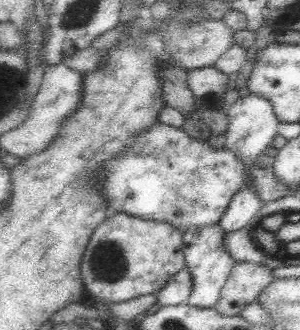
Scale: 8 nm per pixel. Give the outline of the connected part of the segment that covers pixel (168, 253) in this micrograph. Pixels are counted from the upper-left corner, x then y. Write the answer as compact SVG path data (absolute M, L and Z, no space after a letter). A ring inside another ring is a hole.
M118 212L106 218L88 242L81 261L81 280L94 297L108 303L154 294L185 267L181 246L182 231L172 224Z

